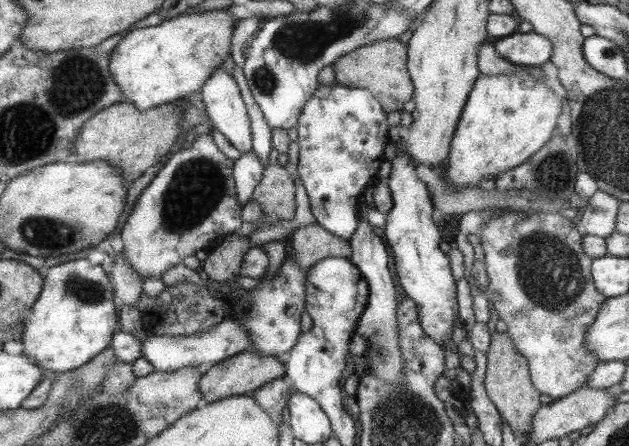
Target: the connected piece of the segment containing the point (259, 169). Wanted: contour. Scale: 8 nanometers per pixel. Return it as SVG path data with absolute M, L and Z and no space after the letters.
M251 152L241 154L234 161L233 177L235 189L238 193L238 201L243 204L249 201L255 186L262 178L264 166L257 160L257 157Z

